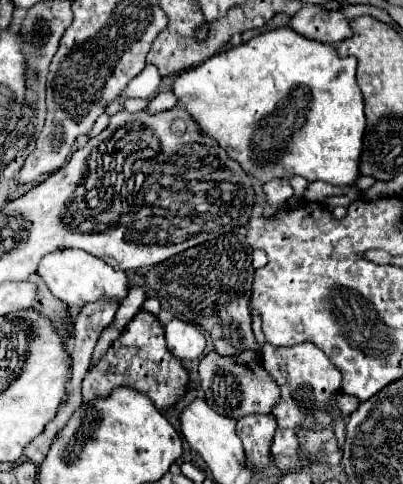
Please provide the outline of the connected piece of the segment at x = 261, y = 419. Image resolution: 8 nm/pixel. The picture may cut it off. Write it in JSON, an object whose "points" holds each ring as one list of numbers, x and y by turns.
{"points":[[255,414,243,416,237,420,237,434,241,436,247,466,267,468,271,462,271,444,275,434,275,416,273,414]]}

